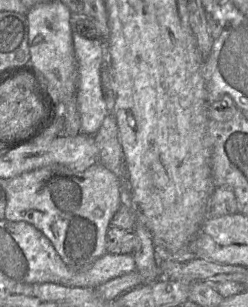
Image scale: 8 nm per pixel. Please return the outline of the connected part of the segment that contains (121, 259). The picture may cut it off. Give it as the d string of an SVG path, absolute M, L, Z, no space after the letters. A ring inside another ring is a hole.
M106 253L99 258L88 270L73 272L67 285L72 288L91 288L130 273L135 270L135 260L132 254L116 255Z

